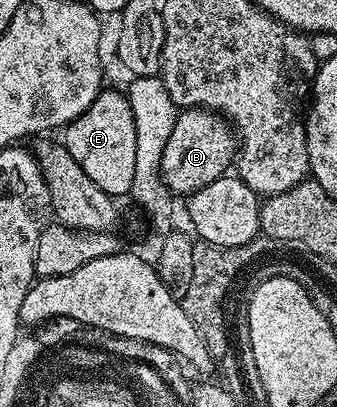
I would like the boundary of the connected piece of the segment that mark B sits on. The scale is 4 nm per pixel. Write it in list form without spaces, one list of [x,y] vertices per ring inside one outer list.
[[[184,109],[173,123],[173,135],[169,135],[169,143],[165,143],[165,155],[161,155],[163,181],[172,194],[190,195],[201,191],[201,187],[205,187],[217,178],[224,176],[230,170],[227,169],[230,165],[232,168],[236,157],[237,134],[226,117],[221,117],[218,112],[210,109]]]

